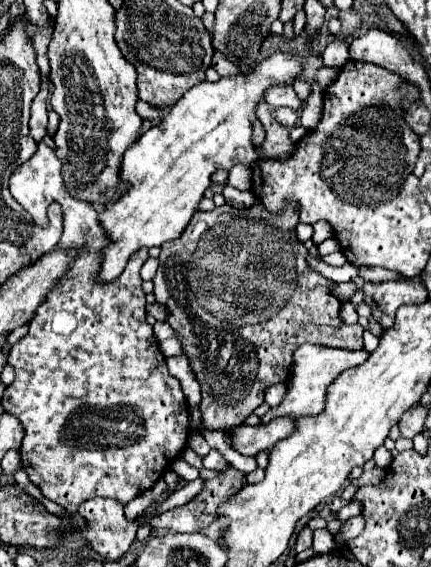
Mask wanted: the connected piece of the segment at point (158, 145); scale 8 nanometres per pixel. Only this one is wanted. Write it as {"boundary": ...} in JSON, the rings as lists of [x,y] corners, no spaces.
{"boundary":[[[278,51],[248,75],[222,77],[218,83],[198,83],[182,95],[158,125],[136,139],[130,151],[124,153],[120,168],[120,179],[131,187],[98,215],[110,239],[100,251],[100,283],[118,279],[130,255],[138,249],[160,247],[164,241],[178,239],[190,223],[204,189],[210,185],[210,175],[216,169],[232,169],[236,163],[250,167],[258,159],[256,147],[252,145],[252,121],[256,121],[254,107],[264,99],[266,87],[288,83],[300,71],[302,63],[298,55]]]}

